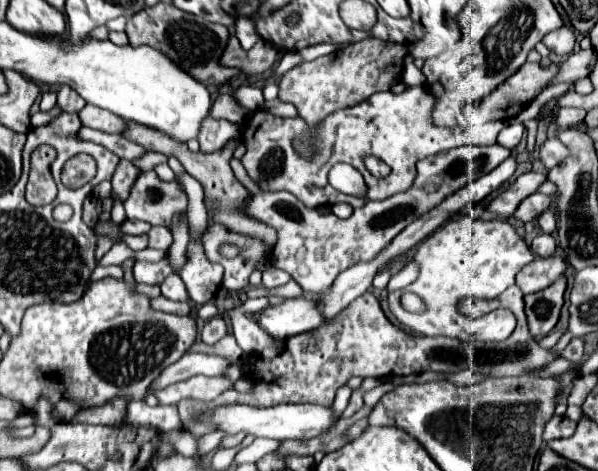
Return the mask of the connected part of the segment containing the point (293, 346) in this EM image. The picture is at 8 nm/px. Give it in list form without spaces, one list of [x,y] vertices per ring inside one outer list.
[[[511,286],[503,296],[495,300],[497,308],[507,308],[517,316],[517,328],[511,334],[511,338],[503,342],[463,342],[455,338],[443,338],[443,336],[411,336],[399,328],[395,328],[383,314],[379,300],[365,292],[357,300],[349,304],[347,310],[343,310],[337,320],[329,326],[319,326],[311,332],[291,336],[285,344],[285,350],[273,358],[251,358],[253,372],[249,372],[255,392],[253,394],[239,394],[231,388],[231,392],[225,392],[215,400],[211,406],[201,404],[195,400],[185,400],[179,406],[179,416],[183,422],[183,428],[191,432],[191,436],[199,438],[201,434],[211,434],[211,426],[193,422],[195,414],[207,412],[213,406],[225,406],[225,404],[251,404],[251,406],[277,406],[283,402],[291,404],[303,404],[303,402],[315,402],[315,404],[333,404],[335,392],[339,386],[343,386],[353,376],[373,376],[373,378],[391,378],[391,376],[409,376],[409,374],[421,374],[421,372],[461,372],[461,370],[479,370],[479,372],[491,372],[495,368],[495,376],[523,376],[537,372],[551,364],[555,358],[561,358],[561,354],[555,354],[547,348],[539,346],[539,340],[535,340],[527,328],[525,314],[519,314],[519,304],[523,304],[523,294],[517,290],[517,286]]]

